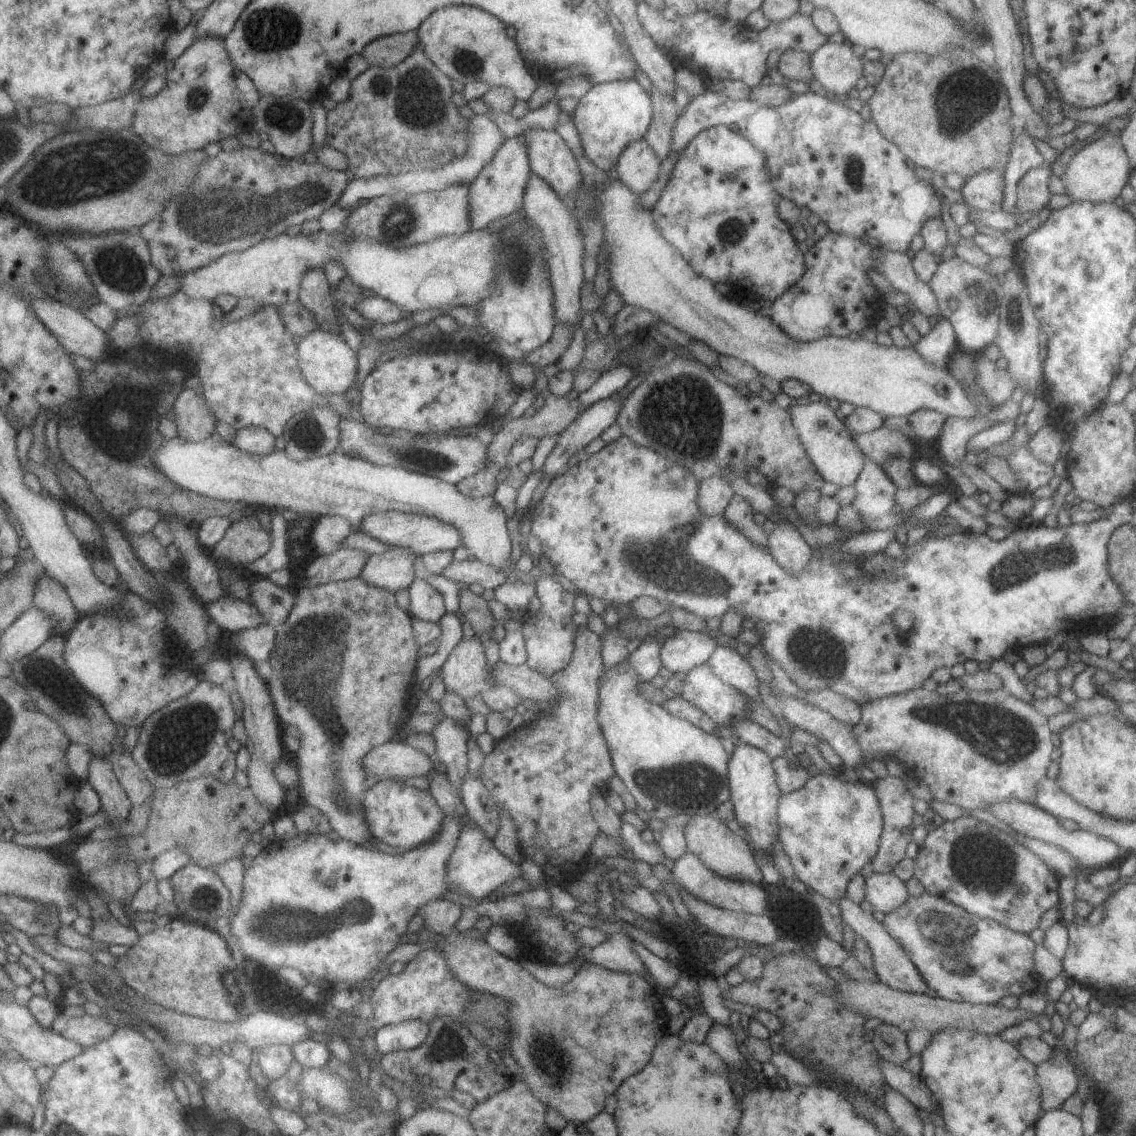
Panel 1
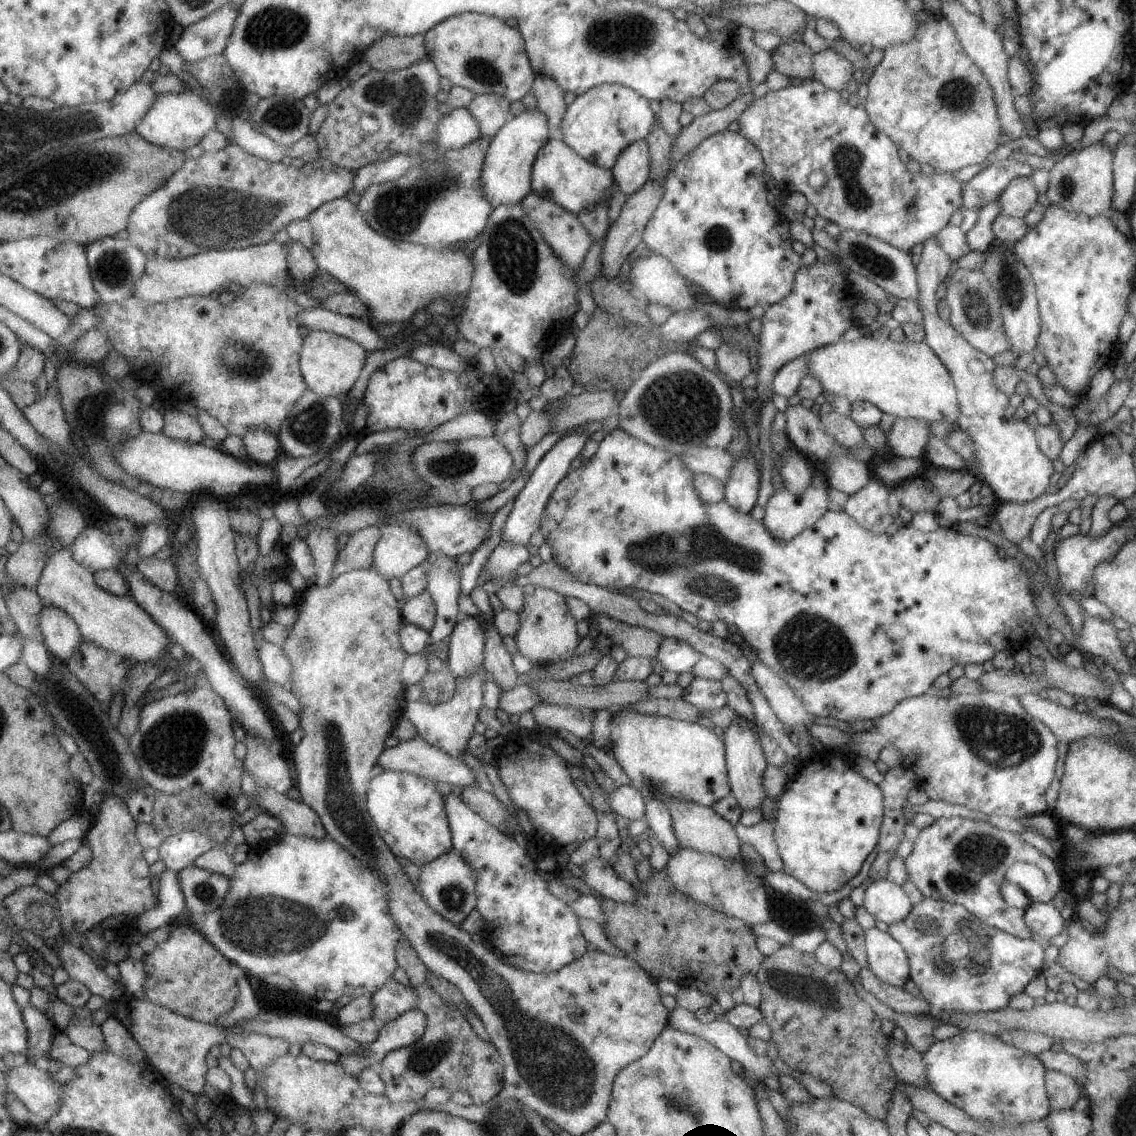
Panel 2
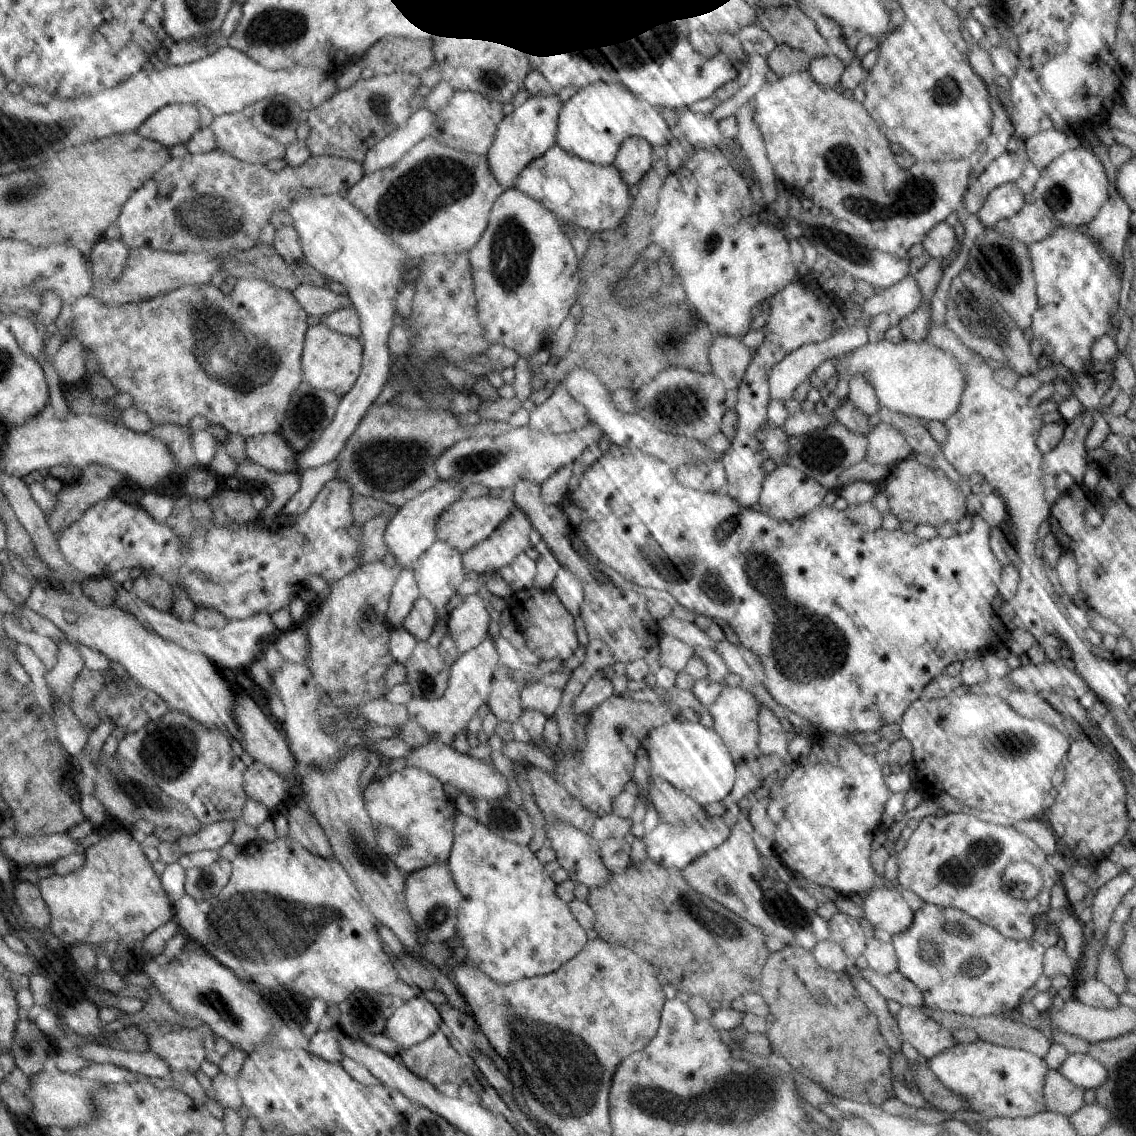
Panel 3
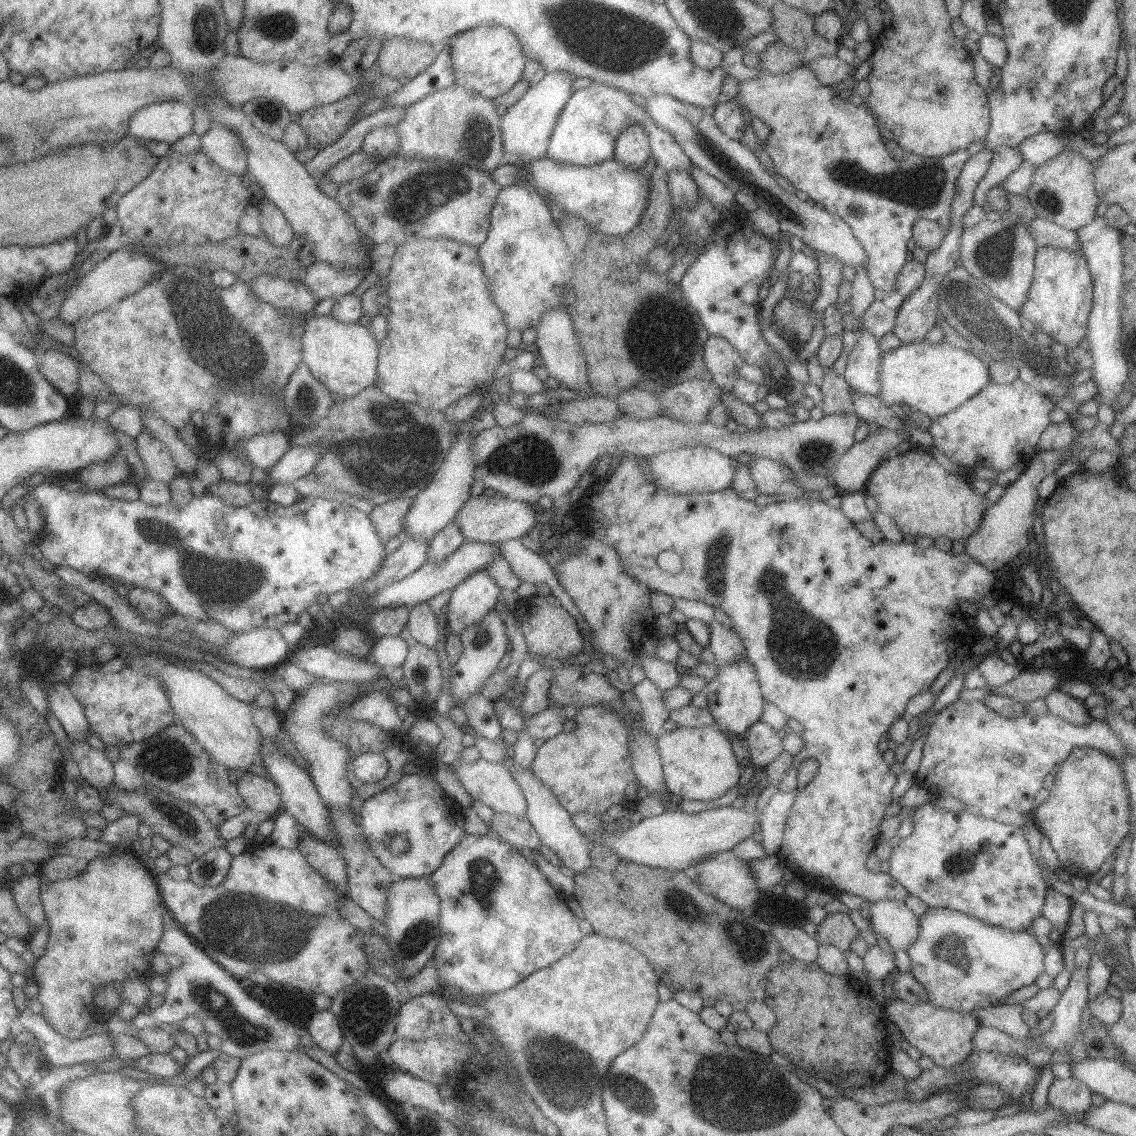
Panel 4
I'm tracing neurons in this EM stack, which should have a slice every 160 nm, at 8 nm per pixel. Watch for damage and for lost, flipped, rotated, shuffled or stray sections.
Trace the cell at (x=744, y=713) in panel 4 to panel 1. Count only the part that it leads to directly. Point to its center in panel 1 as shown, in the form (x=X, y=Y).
(x=754, y=790)

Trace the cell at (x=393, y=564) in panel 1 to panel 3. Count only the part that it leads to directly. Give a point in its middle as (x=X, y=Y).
(x=409, y=533)

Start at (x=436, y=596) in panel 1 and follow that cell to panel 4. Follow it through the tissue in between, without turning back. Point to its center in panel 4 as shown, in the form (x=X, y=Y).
(x=423, y=625)

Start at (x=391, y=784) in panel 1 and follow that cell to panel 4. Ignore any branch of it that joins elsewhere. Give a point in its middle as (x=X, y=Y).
(x=417, y=807)

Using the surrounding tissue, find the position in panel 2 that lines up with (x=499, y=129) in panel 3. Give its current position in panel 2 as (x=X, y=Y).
(x=499, y=129)

